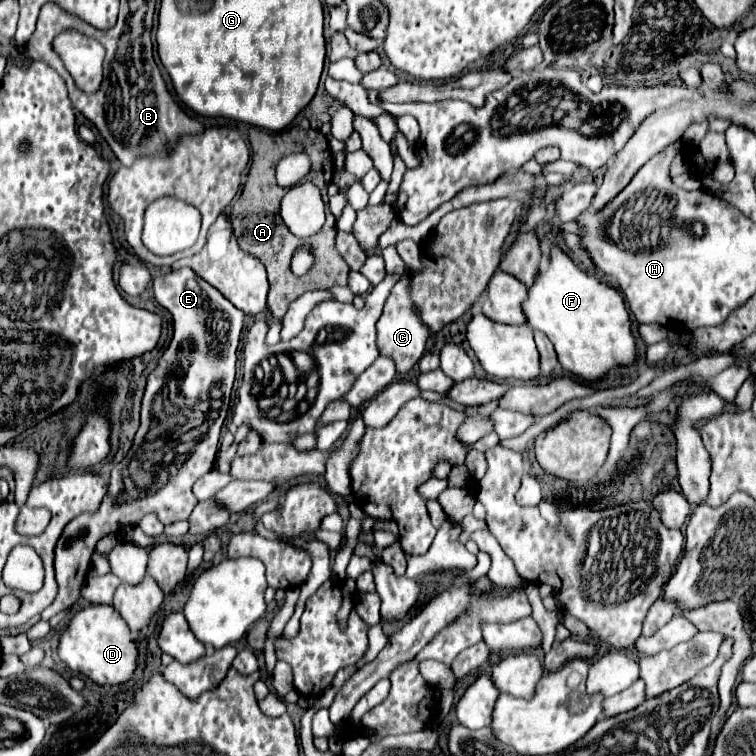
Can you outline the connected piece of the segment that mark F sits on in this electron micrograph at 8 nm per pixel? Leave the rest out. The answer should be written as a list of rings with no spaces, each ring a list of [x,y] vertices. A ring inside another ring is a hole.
[[[551,248],[549,268],[547,272],[539,272],[535,284],[529,288],[529,296],[527,296],[527,302],[523,304],[523,310],[527,312],[527,320],[531,328],[541,330],[553,342],[561,366],[567,372],[587,382],[601,380],[609,370],[619,366],[631,366],[637,360],[637,344],[631,334],[631,318],[625,308],[625,300],[621,292],[609,286],[607,282],[599,278],[591,278],[583,270],[579,270],[573,264],[573,260],[559,248]]]

